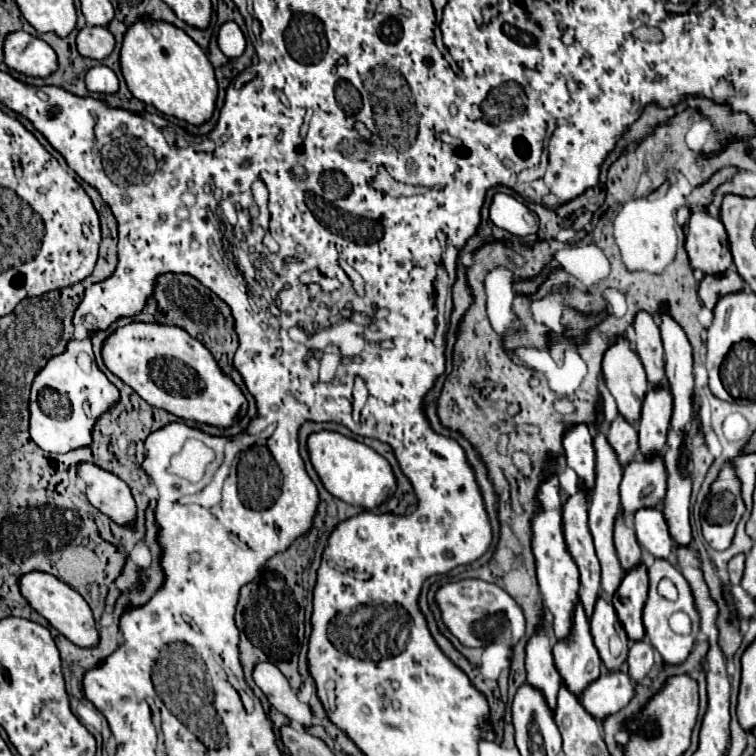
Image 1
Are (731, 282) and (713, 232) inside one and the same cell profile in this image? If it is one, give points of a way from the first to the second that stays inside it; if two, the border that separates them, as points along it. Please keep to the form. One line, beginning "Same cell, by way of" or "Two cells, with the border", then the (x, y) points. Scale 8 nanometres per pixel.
Two cells, with the border (706, 275), (715, 276), (718, 274), (723, 274), (726, 270), (734, 268)

